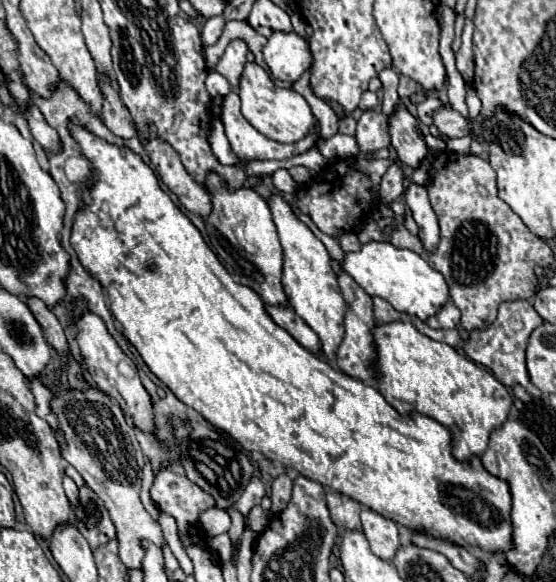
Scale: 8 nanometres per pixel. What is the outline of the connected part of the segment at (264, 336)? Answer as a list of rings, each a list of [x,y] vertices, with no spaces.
[[[69,126],[71,134],[75,136],[75,140],[79,142],[85,158],[91,162],[99,182],[89,188],[89,194],[93,198],[91,206],[83,206],[75,218],[73,224],[73,234],[71,234],[71,244],[81,260],[81,264],[85,266],[87,272],[91,272],[93,278],[97,278],[101,282],[101,286],[107,290],[109,294],[109,308],[113,312],[113,316],[121,322],[123,326],[123,334],[125,338],[137,348],[137,352],[141,354],[143,362],[149,366],[149,370],[165,384],[169,386],[169,390],[189,408],[197,410],[207,422],[211,422],[213,426],[225,430],[227,434],[231,434],[245,450],[261,450],[269,460],[279,460],[283,466],[293,466],[301,476],[315,480],[335,492],[347,494],[349,498],[357,500],[359,504],[375,510],[377,514],[407,526],[411,530],[421,530],[433,538],[441,538],[447,540],[451,544],[457,546],[473,546],[473,548],[481,548],[485,552],[509,552],[513,548],[513,524],[511,524],[511,490],[509,484],[493,474],[489,474],[481,460],[477,456],[469,458],[469,460],[457,460],[453,456],[453,444],[451,444],[451,432],[435,422],[433,418],[427,418],[423,414],[411,412],[409,416],[401,416],[389,402],[383,400],[383,396],[379,394],[379,390],[375,390],[375,386],[365,384],[361,380],[355,380],[335,368],[331,368],[323,358],[315,356],[311,350],[303,348],[299,342],[295,342],[295,338],[285,332],[283,328],[279,328],[269,314],[265,312],[265,304],[261,302],[261,298],[247,286],[235,284],[233,276],[221,266],[219,258],[211,252],[211,248],[205,244],[203,236],[199,234],[199,230],[191,224],[191,220],[171,202],[171,198],[159,188],[159,182],[153,174],[153,170],[137,156],[133,154],[129,148],[117,148],[107,144],[105,140],[93,136],[91,132],[87,132],[85,128],[79,126]]]

